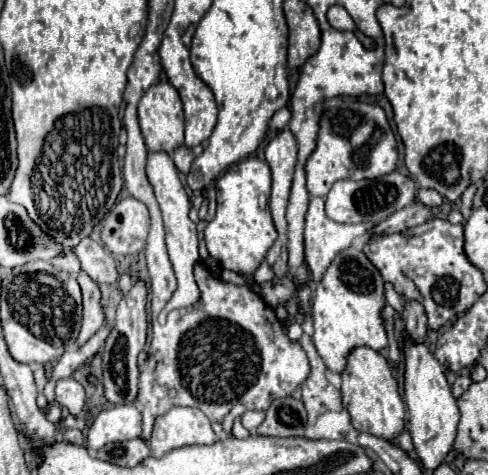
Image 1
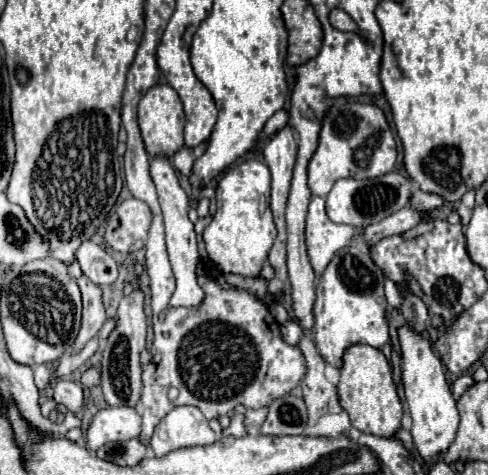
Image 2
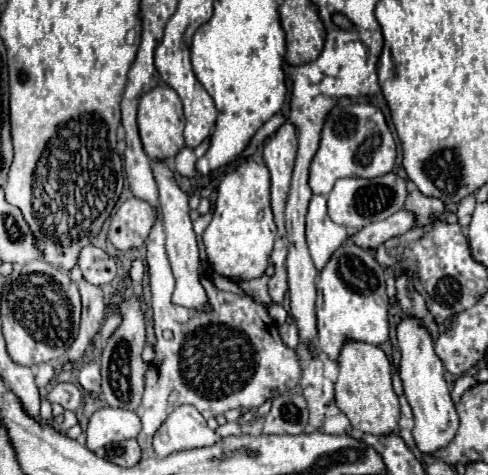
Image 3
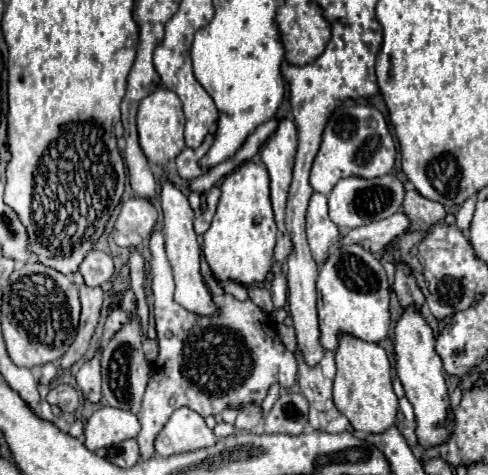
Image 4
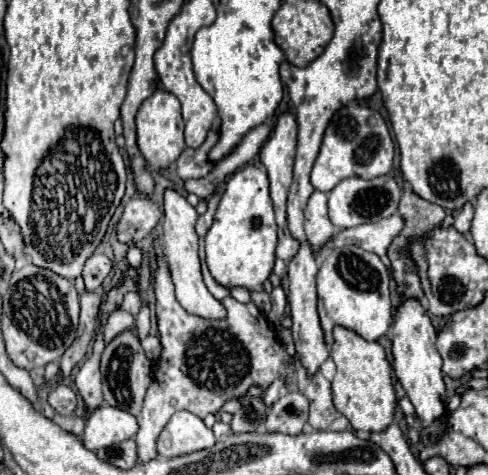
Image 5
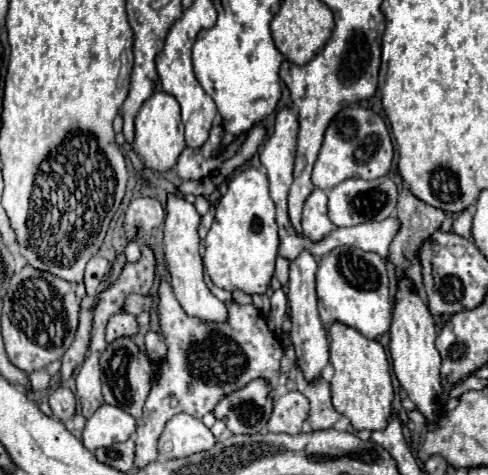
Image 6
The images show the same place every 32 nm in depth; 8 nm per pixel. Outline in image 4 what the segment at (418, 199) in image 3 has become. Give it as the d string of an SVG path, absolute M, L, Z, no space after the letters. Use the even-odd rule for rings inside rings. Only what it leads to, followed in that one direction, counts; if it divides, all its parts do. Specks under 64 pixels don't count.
M406 182L404 190L406 190L406 196L404 196L400 212L406 214L406 218L410 220L410 226L406 232L426 232L430 226L444 220L446 210L442 204L436 204L432 200L424 200L424 196L420 196L412 188L410 182Z

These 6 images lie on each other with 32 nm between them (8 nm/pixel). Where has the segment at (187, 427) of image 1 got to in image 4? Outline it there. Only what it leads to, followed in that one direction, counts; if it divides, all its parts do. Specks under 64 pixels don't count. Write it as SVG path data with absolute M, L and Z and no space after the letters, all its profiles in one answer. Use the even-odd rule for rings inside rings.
M190 408L176 410L162 432L156 436L156 454L174 456L216 444L214 432L206 426L204 418Z

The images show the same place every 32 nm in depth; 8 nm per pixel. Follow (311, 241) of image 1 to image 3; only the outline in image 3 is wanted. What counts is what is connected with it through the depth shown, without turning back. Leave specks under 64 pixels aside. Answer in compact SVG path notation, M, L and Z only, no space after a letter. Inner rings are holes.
M314 194L310 198L310 206L306 214L306 240L308 240L310 256L318 270L324 268L330 254L338 246L342 246L348 236L350 236L348 228L338 226L328 218L326 198L320 194Z

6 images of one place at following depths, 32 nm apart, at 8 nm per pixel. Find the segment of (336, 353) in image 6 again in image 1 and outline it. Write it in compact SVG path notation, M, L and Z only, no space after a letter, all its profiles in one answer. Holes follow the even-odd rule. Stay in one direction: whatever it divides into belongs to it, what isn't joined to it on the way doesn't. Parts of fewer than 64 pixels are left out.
M368 346L352 348L346 356L342 370L342 406L352 418L352 426L358 432L380 436L386 440L396 438L404 430L404 402L398 394L398 382L390 372L388 360Z

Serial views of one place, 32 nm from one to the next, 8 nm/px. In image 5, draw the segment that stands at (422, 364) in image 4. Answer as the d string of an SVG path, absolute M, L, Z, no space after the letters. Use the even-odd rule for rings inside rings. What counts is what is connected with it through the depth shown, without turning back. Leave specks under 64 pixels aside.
M406 298L400 302L396 316L394 316L394 324L392 324L392 334L394 334L392 336L392 356L394 356L396 378L402 384L402 388L406 390L410 402L414 404L418 418L422 420L422 432L426 436L436 436L444 430L444 424L442 426L434 426L434 424L440 422L446 414L446 408L442 402L446 388L444 388L444 380L442 380L442 372L440 372L442 358L434 346L436 330L418 298Z

